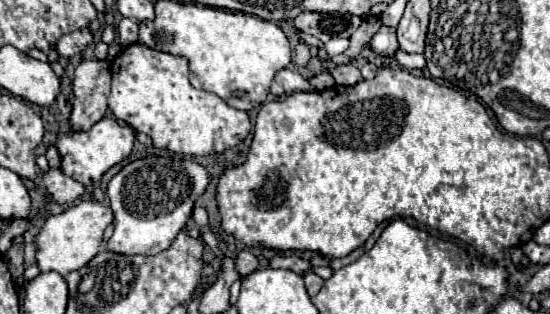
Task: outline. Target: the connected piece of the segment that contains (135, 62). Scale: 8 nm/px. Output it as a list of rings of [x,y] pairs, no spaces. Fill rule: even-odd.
[[[132,43],[112,61],[110,71],[110,111],[118,121],[146,133],[158,149],[178,155],[212,155],[242,143],[250,135],[252,123],[248,113],[222,103],[214,93],[190,85],[186,57]]]

